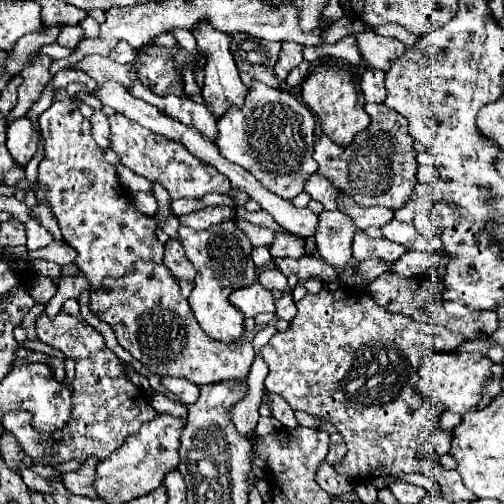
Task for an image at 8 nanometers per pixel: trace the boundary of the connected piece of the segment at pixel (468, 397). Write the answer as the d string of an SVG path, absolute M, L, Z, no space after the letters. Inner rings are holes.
M453 351L431 355L423 359L417 389L429 397L439 399L445 405L445 409L463 415L477 407L485 381L491 377L491 365L493 361L479 351Z

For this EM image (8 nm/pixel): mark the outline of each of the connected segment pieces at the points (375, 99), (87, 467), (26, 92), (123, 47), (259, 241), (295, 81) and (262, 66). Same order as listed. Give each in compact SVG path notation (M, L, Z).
M367 69L361 77L361 89L365 95L367 103L383 103L385 101L385 73L375 71L375 69Z
M89 457L77 471L63 473L63 485L65 485L65 489L71 491L71 493L75 493L75 495L85 495L85 497L97 499L97 493L93 489L97 463L99 463L97 457Z
M37 57L37 61L33 61L33 65L29 65L29 69L21 71L23 83L19 87L19 101L17 101L17 107L7 117L9 123L13 119L23 117L27 113L27 109L41 97L41 91L51 81L49 65L51 65L49 57Z
M120 41L118 46L120 46L120 50L115 52L115 55L120 55L120 63L130 63L138 57L138 50L133 49L126 41Z
M235 219L235 225L237 225L237 229L241 229L249 237L249 241L253 241L255 247L259 247L259 245L267 247L275 239L275 233L271 229L261 227L261 225L253 225L253 223L245 221L245 219Z
M303 61L301 65L297 65L289 75L287 75L287 85L289 87L295 87L295 85L301 85L303 81L305 81L305 77L309 75L309 71L311 71L311 65L307 63L307 61Z
M233 33L231 35L231 53L233 53L233 59L237 63L241 81L245 83L247 89L253 87L253 81L261 81L261 83L265 83L269 87L281 87L281 83L277 81L277 77L273 73L273 65L277 63L279 49L281 49L281 43L271 43L271 41L265 41L265 39L255 39L255 37L249 37L245 33Z

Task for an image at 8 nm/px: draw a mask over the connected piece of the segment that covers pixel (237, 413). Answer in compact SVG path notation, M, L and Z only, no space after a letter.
M249 391L249 395L245 399L239 401L239 405L233 405L233 425L237 427L237 431L241 435L247 435L247 439L253 443L257 441L257 435L251 433L255 431L255 425L259 421L259 405L261 405L263 397L257 397L255 391Z

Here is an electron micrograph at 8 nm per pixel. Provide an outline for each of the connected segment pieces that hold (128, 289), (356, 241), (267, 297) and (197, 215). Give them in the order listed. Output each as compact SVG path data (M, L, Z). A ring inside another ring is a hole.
M135 263L135 273L119 279L103 279L103 285L97 291L91 291L91 309L105 323L111 325L119 345L155 375L183 377L195 385L219 381L247 381L249 389L263 387L269 367L261 357L261 347L267 345L277 329L273 325L263 327L255 335L253 345L247 341L227 345L211 339L195 321L187 299L179 291L179 283L171 277L165 265Z
M357 231L353 237L353 257L361 263L367 259L383 259L387 263L395 263L397 257L401 257L407 249L399 243L393 243L389 239L371 239L363 231Z
M253 283L249 287L237 289L231 293L229 301L245 315L245 317L257 317L259 313L275 313L273 293L261 287L259 283Z
M209 205L209 207L203 207L199 211L179 217L179 221L181 225L193 227L193 229L209 229L211 225L217 225L225 219L235 219L235 213L237 209L227 207L227 205Z

